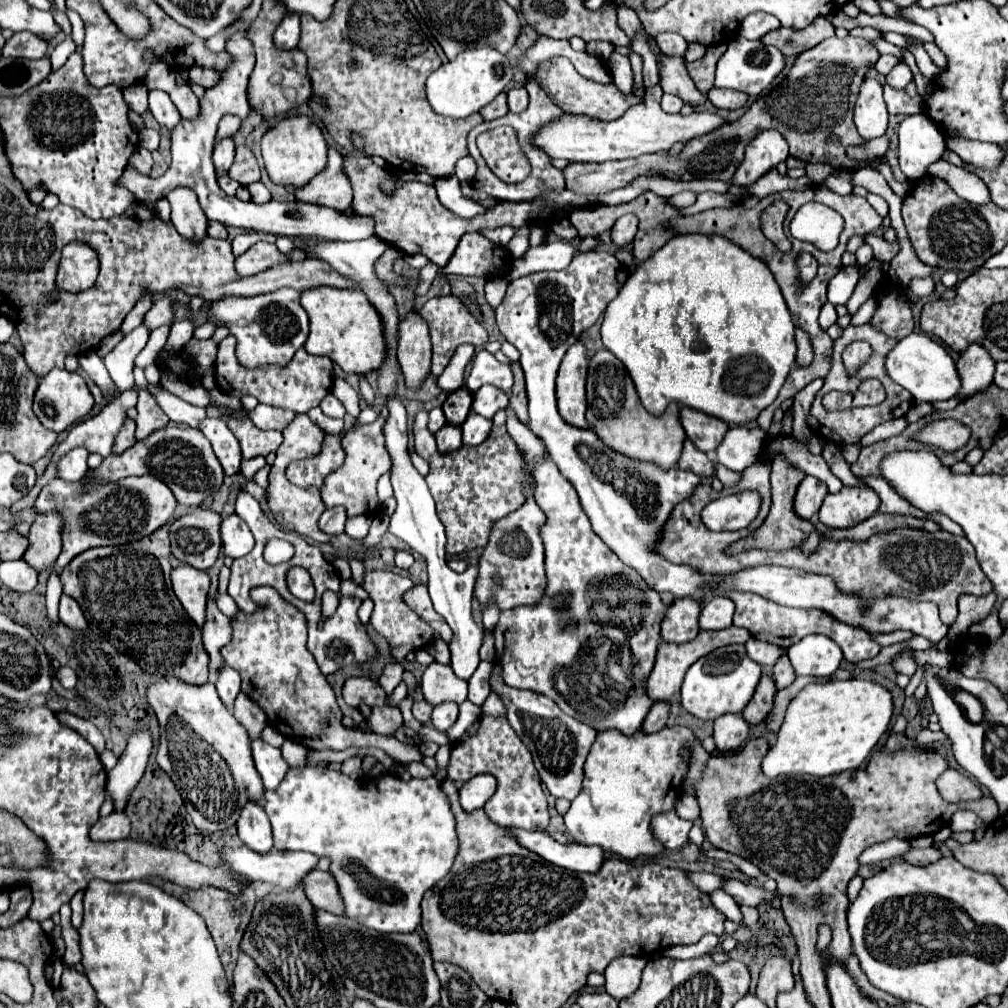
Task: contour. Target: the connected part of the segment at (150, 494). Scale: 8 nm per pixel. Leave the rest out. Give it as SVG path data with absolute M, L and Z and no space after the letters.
M140 475L140 477L126 477L124 481L116 485L100 485L92 493L84 493L82 489L84 481L76 481L68 485L66 481L54 479L48 485L42 487L36 509L38 513L50 513L52 509L60 509L64 515L64 533L62 533L62 553L58 555L54 569L48 579L46 587L46 607L48 607L48 617L52 621L58 619L58 601L62 595L62 583L60 583L60 573L62 569L82 551L92 549L92 547L106 547L106 545L124 545L124 543L134 543L140 541L154 531L158 531L162 525L166 525L172 515L176 513L176 497L172 491L156 477L152 475Z

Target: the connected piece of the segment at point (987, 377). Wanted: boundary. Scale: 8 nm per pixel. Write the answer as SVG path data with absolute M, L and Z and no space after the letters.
M972 343L964 353L960 353L960 359L956 361L960 379L962 379L962 391L960 397L970 397L980 389L986 389L992 385L996 361L990 357L990 353L978 345Z

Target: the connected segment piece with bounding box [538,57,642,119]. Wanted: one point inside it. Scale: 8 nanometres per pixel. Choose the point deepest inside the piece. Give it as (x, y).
(569, 90)

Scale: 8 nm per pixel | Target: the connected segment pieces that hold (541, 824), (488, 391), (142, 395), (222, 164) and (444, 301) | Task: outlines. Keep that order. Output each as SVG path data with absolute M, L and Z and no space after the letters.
M480 715L474 725L452 745L452 757L448 767L448 779L468 781L475 775L492 773L498 779L494 797L484 805L484 811L492 821L504 827L520 827L528 831L546 831L550 815L548 801L540 787L540 777L534 769L532 755L520 741L508 719L494 719Z
M484 385L474 393L472 411L492 419L494 413L500 409L506 409L506 405L508 405L508 393L504 393L502 389L496 389L494 385Z
M144 389L138 391L138 405L136 405L136 409L138 409L138 417L134 419L136 421L136 441L142 441L152 431L168 425L166 413L158 407L154 397L148 391L144 391Z
M224 137L214 145L214 165L216 165L216 173L218 175L226 175L232 161L234 161L234 139L232 137Z
M456 295L436 296L429 299L426 305L420 309L420 315L426 319L426 323L430 327L430 337L432 337L432 367L430 367L430 373L436 375L436 377L450 363L458 345L470 343L470 345L480 349L488 341L486 329L476 321L476 317L462 305L462 301Z

